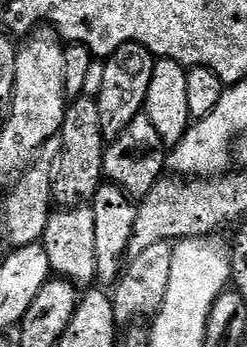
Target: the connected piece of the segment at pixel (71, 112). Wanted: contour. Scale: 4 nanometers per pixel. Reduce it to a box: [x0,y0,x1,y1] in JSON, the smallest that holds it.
[53,95,108,209]

